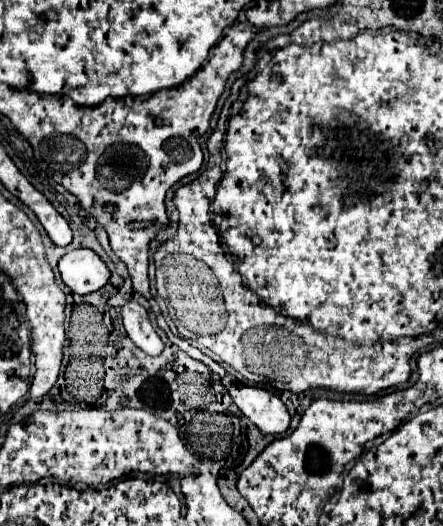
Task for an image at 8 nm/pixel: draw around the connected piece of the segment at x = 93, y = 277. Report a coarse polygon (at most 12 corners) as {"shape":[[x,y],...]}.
{"shape":[[91,249],[59,261],[63,283],[79,295],[99,291],[109,269]]}

